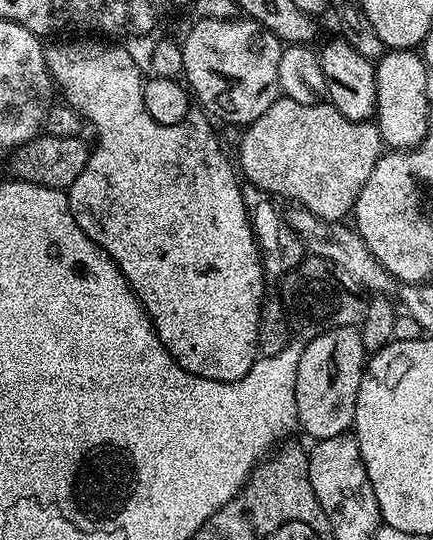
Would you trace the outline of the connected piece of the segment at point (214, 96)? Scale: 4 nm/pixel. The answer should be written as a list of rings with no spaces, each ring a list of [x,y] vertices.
[[[198,19],[193,23],[195,25],[182,45],[181,74],[193,100],[197,104],[199,101],[211,118],[231,121],[237,127],[245,127],[260,119],[260,115],[264,115],[280,96],[278,68],[283,42],[272,35],[272,31],[249,19]]]

